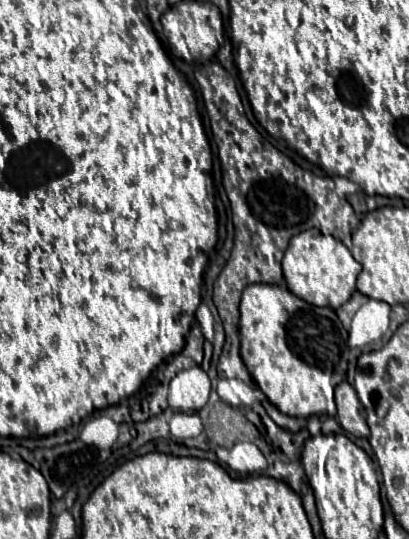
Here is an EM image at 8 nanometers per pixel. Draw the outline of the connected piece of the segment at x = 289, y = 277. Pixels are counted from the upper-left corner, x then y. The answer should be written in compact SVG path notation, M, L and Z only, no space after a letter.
M310 228L294 236L282 258L284 280L298 298L314 306L340 308L356 290L356 276L362 266L352 258L350 250L334 236L324 236L320 230Z

